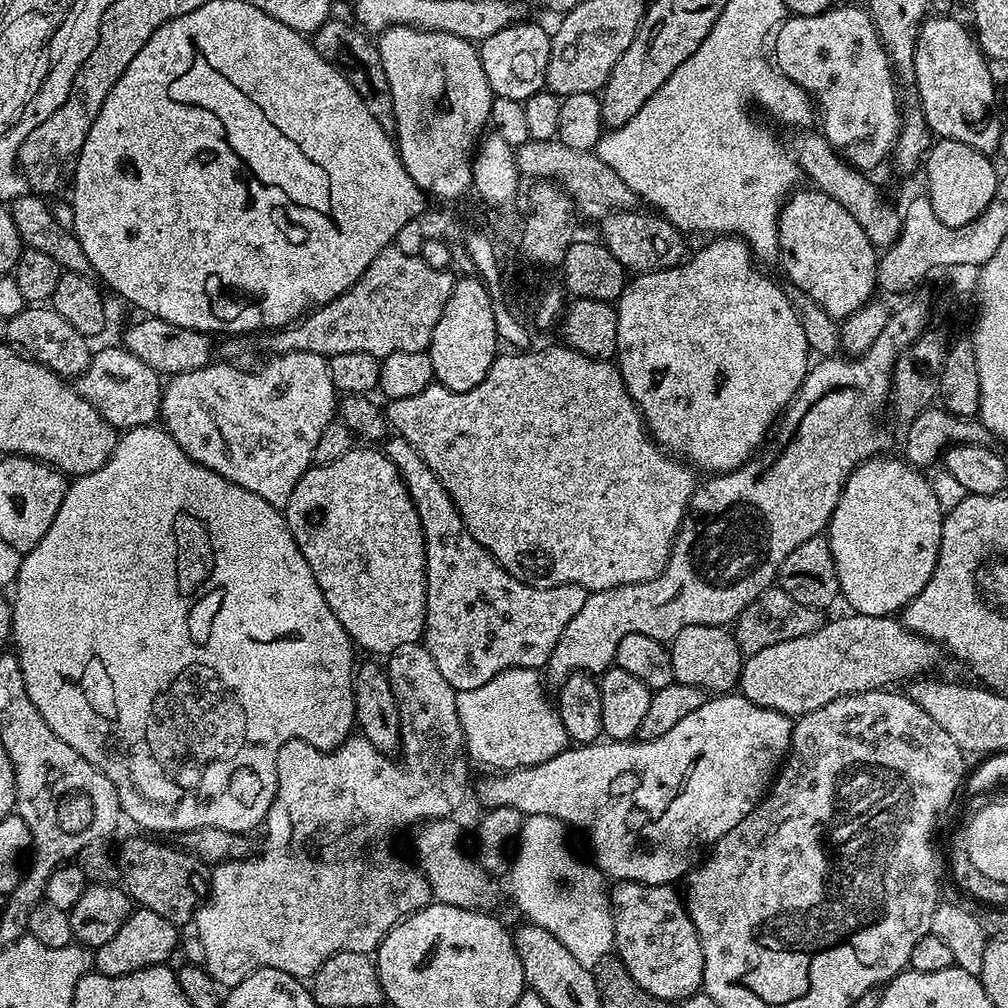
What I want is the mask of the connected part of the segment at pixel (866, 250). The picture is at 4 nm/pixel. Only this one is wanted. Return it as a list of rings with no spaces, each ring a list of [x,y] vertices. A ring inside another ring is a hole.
[[[819,190],[800,191],[793,191],[780,209],[778,260],[779,263],[784,263],[784,276],[831,314],[836,312],[836,300],[867,302],[873,299],[878,292],[878,252],[870,238],[866,238],[866,230],[854,222],[854,214],[846,211],[833,196],[827,196]]]

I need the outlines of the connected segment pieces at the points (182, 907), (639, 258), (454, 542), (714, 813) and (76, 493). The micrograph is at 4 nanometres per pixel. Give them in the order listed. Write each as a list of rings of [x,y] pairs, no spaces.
[[[132,836],[121,846],[120,852],[115,853],[116,863],[120,866],[119,883],[133,905],[154,910],[154,914],[171,924],[191,925],[198,907],[196,888],[192,885],[193,861],[179,847],[167,848],[156,841],[159,839],[148,839],[152,840]]]
[[[643,210],[609,211],[608,217],[600,224],[599,239],[622,262],[625,270],[632,274],[657,272],[683,264],[686,249],[683,242],[684,233],[665,220],[659,214],[647,216]]]
[[[395,434],[389,435],[383,441],[382,451],[386,458],[390,458],[390,462],[394,462],[414,502],[414,510],[418,510],[418,518],[422,522],[428,571],[422,643],[434,658],[442,678],[446,678],[446,682],[450,682],[450,686],[458,693],[486,686],[490,678],[502,674],[502,670],[507,668],[543,669],[558,638],[562,638],[562,630],[566,630],[566,622],[570,622],[570,618],[574,618],[574,614],[582,610],[582,602],[586,602],[588,597],[586,589],[581,584],[536,588],[533,584],[524,584],[518,578],[511,576],[488,553],[488,549],[483,548],[472,537],[450,494],[436,477],[434,470],[430,470],[430,466],[426,466],[426,462],[406,442],[406,438]]]
[[[716,694],[711,698],[705,699],[702,706],[698,706],[698,710],[694,710],[694,714],[686,714],[686,718],[682,718],[682,722],[678,722],[678,726],[673,726],[667,734],[662,734],[662,738],[654,738],[653,740],[640,740],[639,742],[597,742],[595,744],[585,744],[583,746],[569,746],[560,752],[554,758],[550,758],[546,762],[541,764],[533,764],[530,768],[513,768],[511,770],[501,771],[499,774],[488,774],[485,780],[480,780],[476,784],[476,796],[484,803],[485,809],[489,808],[513,808],[518,810],[524,816],[552,816],[556,820],[559,820],[561,824],[565,826],[571,826],[573,824],[576,828],[581,828],[582,831],[588,832],[588,840],[592,843],[592,852],[596,855],[594,859],[595,867],[599,868],[601,873],[605,877],[611,878],[613,881],[619,882],[621,880],[629,880],[630,882],[638,882],[639,884],[667,884],[669,886],[675,885],[676,879],[683,877],[685,873],[693,867],[694,859],[692,855],[695,854],[699,848],[707,849],[709,846],[716,843],[717,840],[722,838],[722,834],[726,834],[730,830],[734,830],[734,826],[738,826],[738,822],[742,822],[742,818],[746,818],[746,814],[750,814],[750,810],[754,810],[757,804],[764,799],[769,788],[772,787],[772,781],[776,779],[787,755],[789,748],[792,747],[792,725],[793,721],[786,714],[782,714],[778,710],[770,710],[769,708],[763,708],[758,706],[754,702],[750,702],[744,696],[739,694]]]
[[[145,426],[127,429],[117,439],[114,450],[105,464],[90,474],[75,477],[69,483],[66,494],[62,498],[62,506],[58,506],[58,514],[54,514],[54,522],[50,522],[50,530],[46,530],[44,537],[29,552],[23,553],[20,569],[14,581],[15,588],[16,596],[11,597],[11,643],[20,660],[22,678],[26,678],[26,694],[30,698],[30,702],[34,702],[34,706],[38,706],[38,714],[42,714],[42,718],[46,718],[46,726],[50,726],[50,730],[54,730],[54,734],[58,734],[58,738],[62,738],[62,742],[66,742],[66,746],[74,746],[74,750],[78,750],[78,754],[82,754],[82,758],[86,758],[86,762],[90,762],[95,768],[102,770],[102,774],[106,774],[106,778],[110,778],[110,782],[118,794],[121,813],[127,819],[129,816],[138,827],[149,828],[152,831],[149,833],[173,832],[173,834],[179,834],[192,832],[195,828],[218,826],[227,832],[243,834],[243,832],[250,831],[255,824],[257,826],[263,825],[264,817],[267,816],[273,800],[276,799],[278,779],[276,755],[280,745],[285,744],[287,740],[301,740],[311,748],[317,748],[319,752],[330,752],[353,735],[356,718],[354,665],[357,663],[355,656],[357,653],[354,651],[353,642],[346,634],[342,622],[338,622],[338,618],[334,618],[334,610],[330,610],[330,606],[326,606],[326,598],[322,598],[322,590],[318,590],[318,582],[314,578],[306,558],[302,558],[302,550],[298,550],[298,542],[294,542],[294,538],[290,534],[283,511],[270,506],[270,502],[266,502],[266,498],[258,498],[258,494],[214,474],[214,470],[203,468],[198,462],[191,460],[186,454],[186,450],[182,450],[182,446],[178,446],[178,442],[174,442],[174,438],[170,433],[164,431],[163,427]]]

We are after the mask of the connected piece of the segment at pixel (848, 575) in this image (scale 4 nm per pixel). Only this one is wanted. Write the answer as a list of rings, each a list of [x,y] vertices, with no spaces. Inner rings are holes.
[[[873,458],[865,460],[852,471],[848,481],[844,483],[844,493],[838,498],[838,506],[830,518],[826,529],[826,535],[830,542],[830,550],[834,554],[834,566],[838,570],[838,582],[840,583],[840,595],[846,601],[853,613],[861,616],[892,616],[899,613],[909,604],[916,595],[930,582],[930,574],[934,574],[934,566],[940,549],[940,526],[944,522],[945,513],[942,511],[938,498],[934,498],[934,490],[929,477],[923,471],[917,470],[903,459],[884,460],[888,458]]]

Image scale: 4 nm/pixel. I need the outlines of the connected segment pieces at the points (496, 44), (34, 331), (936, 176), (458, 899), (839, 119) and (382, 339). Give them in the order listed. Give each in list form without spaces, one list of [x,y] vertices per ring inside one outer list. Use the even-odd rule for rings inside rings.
[[[529,22],[512,23],[508,28],[479,41],[478,51],[486,82],[493,96],[525,100],[545,87],[546,66],[550,62],[552,37],[549,29]]]
[[[26,306],[18,314],[5,321],[5,339],[31,360],[45,365],[52,372],[65,378],[75,378],[84,372],[91,360],[92,346],[89,339],[71,326],[50,306]]]
[[[937,139],[933,143],[923,161],[922,173],[928,179],[926,195],[934,214],[938,214],[938,222],[946,222],[946,226],[955,228],[966,226],[966,222],[974,222],[974,218],[990,206],[998,179],[998,168],[992,165],[991,160],[987,153],[962,142]]]
[[[455,819],[425,820],[415,829],[412,848],[416,851],[415,867],[428,881],[430,896],[435,903],[449,904],[459,908],[492,910],[496,904],[496,884],[485,868],[476,863],[471,855],[464,853],[460,845],[460,828]]]
[[[848,4],[845,8],[843,8],[843,6],[829,8],[828,11],[820,12],[816,16],[789,15],[777,36],[777,60],[778,65],[781,67],[782,74],[786,74],[787,78],[793,79],[802,90],[808,92],[811,96],[815,107],[818,109],[818,126],[820,122],[821,128],[819,128],[819,131],[822,133],[825,142],[827,142],[835,152],[839,152],[849,164],[853,164],[854,167],[861,170],[872,170],[868,168],[876,168],[883,160],[885,163],[885,160],[891,157],[892,148],[896,144],[896,134],[900,129],[899,118],[902,114],[902,106],[898,101],[898,82],[892,75],[892,68],[888,61],[888,55],[882,46],[880,35],[876,33],[872,15],[868,13],[867,7],[860,6],[860,8],[855,8],[854,5]]]
[[[389,246],[366,266],[366,270],[354,282],[352,288],[345,290],[329,304],[319,305],[309,311],[299,322],[280,330],[280,348],[288,348],[291,352],[313,352],[325,358],[334,354],[350,354],[365,352],[377,358],[394,354],[398,350],[411,352],[427,352],[434,326],[438,326],[438,318],[442,318],[442,310],[446,310],[446,302],[450,302],[450,294],[456,288],[457,277],[449,270],[434,270],[421,256],[402,254],[395,246]]]

